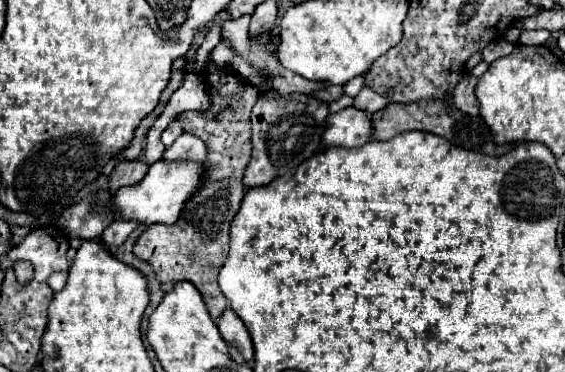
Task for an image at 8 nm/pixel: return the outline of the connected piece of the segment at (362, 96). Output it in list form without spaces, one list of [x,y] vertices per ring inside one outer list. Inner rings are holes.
[[[363,87],[361,91],[359,91],[359,95],[355,97],[355,107],[359,107],[359,109],[363,109],[363,111],[367,111],[367,113],[375,113],[375,111],[379,111],[379,109],[383,109],[385,105],[389,105],[391,103],[391,91],[385,91],[385,93],[377,93],[375,89],[371,89],[371,87]]]

